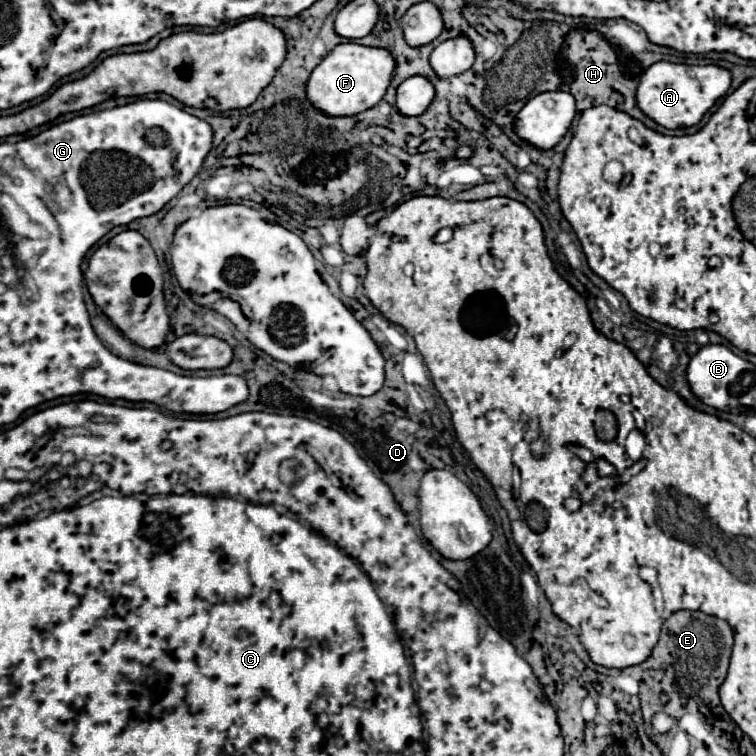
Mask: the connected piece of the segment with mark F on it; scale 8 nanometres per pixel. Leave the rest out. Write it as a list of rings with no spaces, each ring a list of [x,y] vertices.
[[[341,43],[311,73],[307,83],[307,95],[309,101],[327,115],[357,115],[365,109],[375,107],[383,99],[387,87],[391,85],[393,71],[395,57],[389,49],[365,47],[359,43]]]

